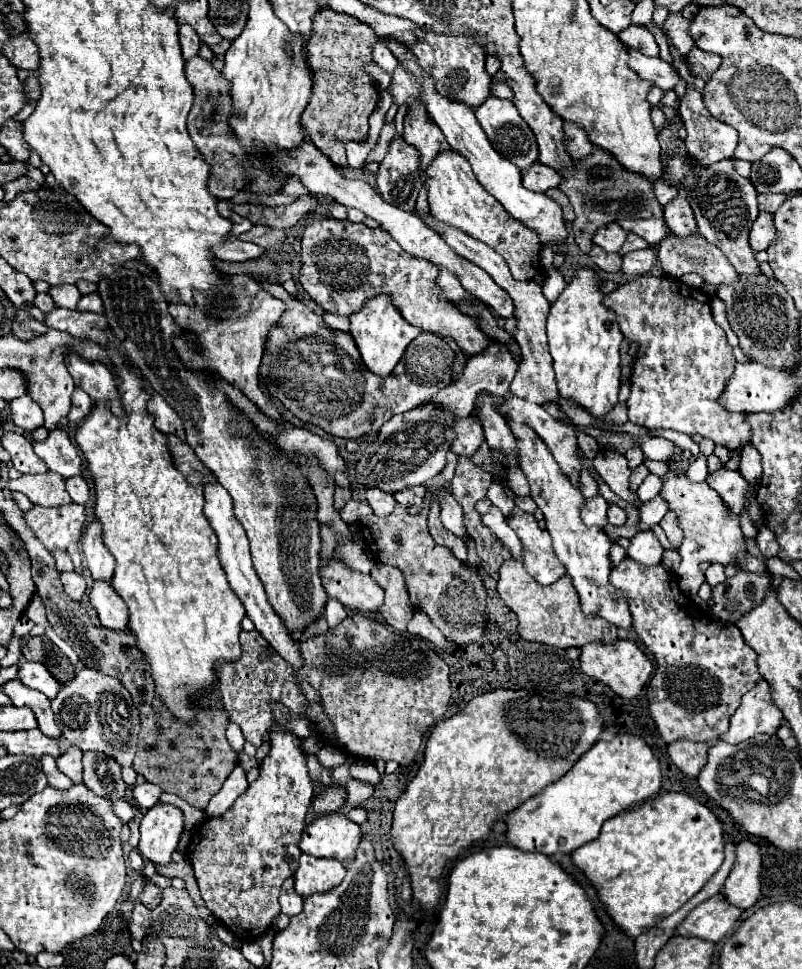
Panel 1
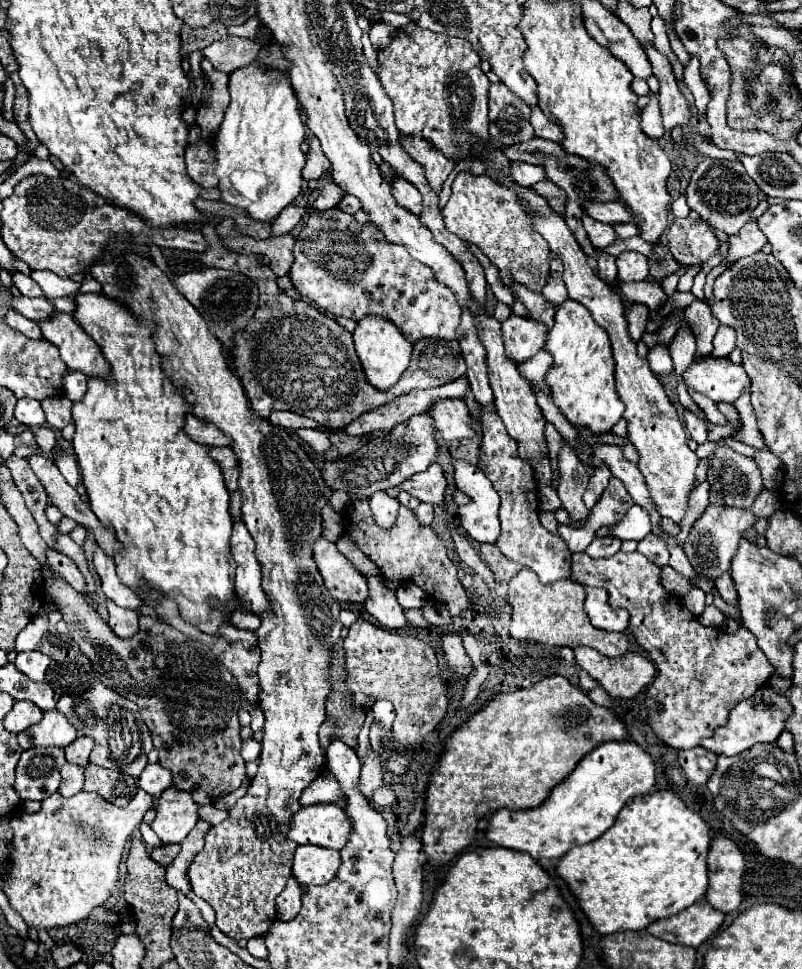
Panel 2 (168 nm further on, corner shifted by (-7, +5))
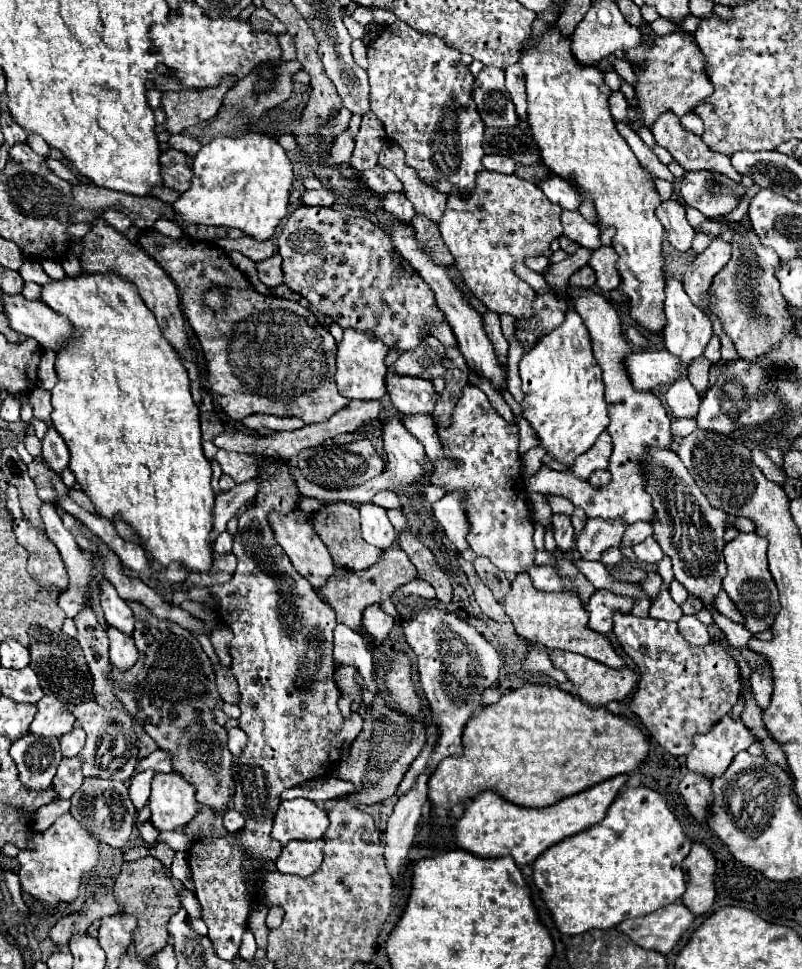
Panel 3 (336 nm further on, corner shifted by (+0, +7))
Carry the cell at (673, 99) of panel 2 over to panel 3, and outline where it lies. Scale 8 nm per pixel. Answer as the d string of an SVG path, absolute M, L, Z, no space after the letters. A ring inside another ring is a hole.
M666 111L656 119L656 123L652 125L652 133L656 143L668 149L686 171L720 171L730 175L730 179L740 185L740 175L730 165L730 157L714 153L710 147L706 147L700 137L680 125L680 119L672 111Z

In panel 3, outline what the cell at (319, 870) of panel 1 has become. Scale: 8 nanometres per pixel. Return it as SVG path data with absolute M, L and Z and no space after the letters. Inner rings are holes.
M290 841L284 845L282 855L276 859L280 873L310 877L314 875L324 859L324 841Z

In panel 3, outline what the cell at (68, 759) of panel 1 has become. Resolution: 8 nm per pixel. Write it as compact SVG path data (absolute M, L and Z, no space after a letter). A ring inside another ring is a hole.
M76 727L70 733L60 737L60 747L62 747L64 757L76 757L84 745L86 745L86 733L80 727Z

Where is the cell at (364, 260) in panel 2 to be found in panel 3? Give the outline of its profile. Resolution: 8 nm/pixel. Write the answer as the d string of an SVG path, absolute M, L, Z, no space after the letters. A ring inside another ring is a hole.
M298 207L286 221L278 237L278 253L282 255L284 285L306 297L312 309L328 315L340 327L376 333L378 339L386 341L390 349L408 351L418 347L446 317L434 301L432 289L398 257L390 245L390 237L378 225L366 217L348 217L334 211L332 207Z

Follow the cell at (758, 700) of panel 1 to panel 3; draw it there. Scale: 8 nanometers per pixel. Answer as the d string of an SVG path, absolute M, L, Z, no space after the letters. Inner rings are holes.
M728 713L708 733L694 735L694 747L686 755L686 767L690 771L702 771L706 777L722 775L734 755L756 741L756 735L744 721Z

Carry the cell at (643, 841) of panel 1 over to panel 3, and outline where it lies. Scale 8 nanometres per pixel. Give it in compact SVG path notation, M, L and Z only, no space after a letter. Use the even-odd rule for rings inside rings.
M626 787L614 799L602 823L552 845L534 861L534 883L542 891L542 899L560 933L578 935L590 929L612 929L626 917L642 917L682 899L686 891L682 861L690 853L690 847L692 841L662 795L650 787Z

